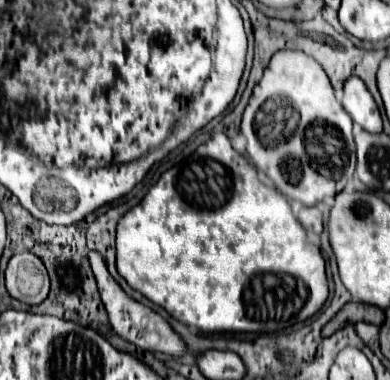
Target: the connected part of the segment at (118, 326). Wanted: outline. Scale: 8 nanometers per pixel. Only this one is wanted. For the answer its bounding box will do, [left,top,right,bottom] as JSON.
[90,252,186,356]

